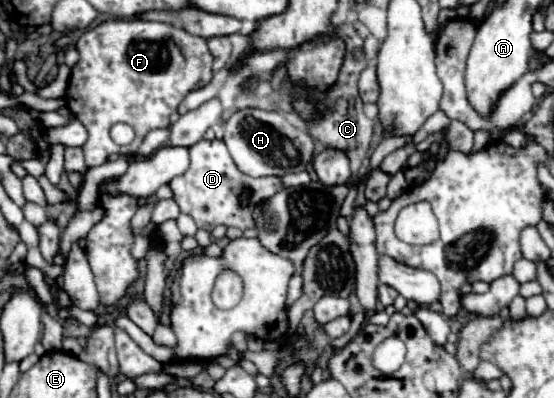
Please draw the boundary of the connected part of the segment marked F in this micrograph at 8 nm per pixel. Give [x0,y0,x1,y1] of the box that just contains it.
[64,20,212,170]

